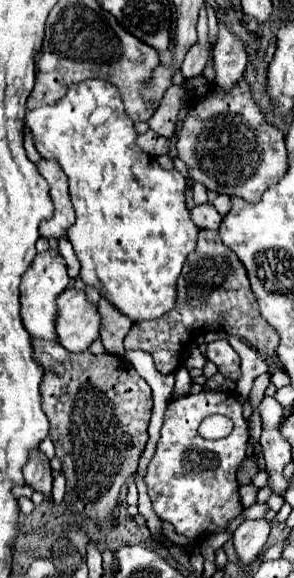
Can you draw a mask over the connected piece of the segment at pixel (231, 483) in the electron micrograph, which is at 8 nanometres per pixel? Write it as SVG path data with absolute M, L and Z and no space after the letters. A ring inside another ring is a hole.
M201 390L199 394L187 394L171 400L165 412L157 452L145 476L149 498L157 516L163 522L171 522L177 534L183 534L195 542L213 532L221 532L225 524L243 510L235 472L247 456L247 442L247 422L241 414L241 402L235 394L221 390ZM211 414L223 414L235 420L233 432L219 440L207 440L199 436L199 424Z

